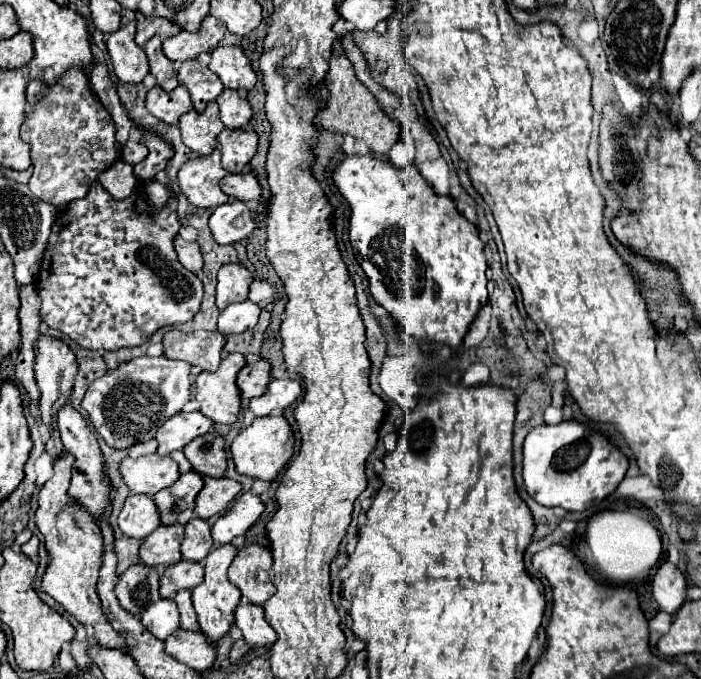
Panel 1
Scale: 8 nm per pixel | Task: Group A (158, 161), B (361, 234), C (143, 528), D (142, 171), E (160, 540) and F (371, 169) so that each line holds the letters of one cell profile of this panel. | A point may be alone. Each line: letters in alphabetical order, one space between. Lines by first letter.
A D
B F
C
E

